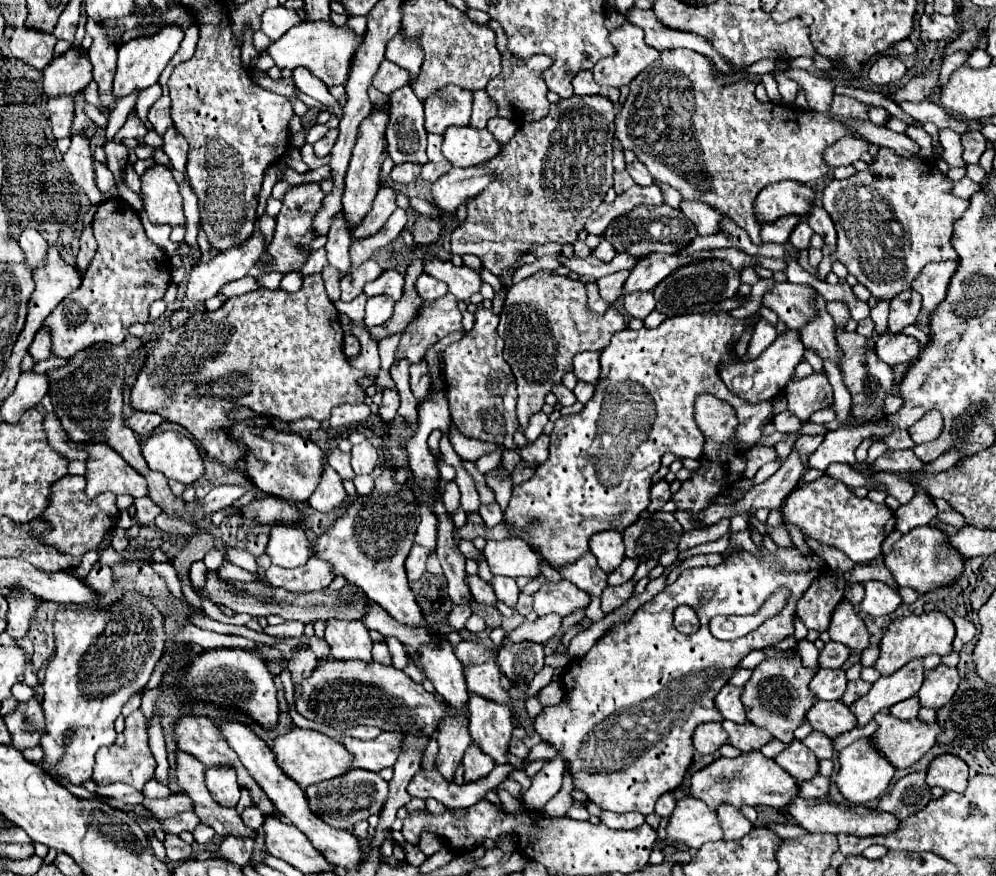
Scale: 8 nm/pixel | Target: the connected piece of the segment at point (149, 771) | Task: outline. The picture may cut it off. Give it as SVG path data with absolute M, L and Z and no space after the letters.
M138 709L134 713L130 713L125 718L125 729L123 731L125 737L125 746L110 745L110 747L102 747L96 753L96 765L94 765L94 775L92 781L96 785L110 785L110 783L126 783L136 787L138 791L144 789L144 785L154 777L154 769L156 769L156 761L154 755L150 753L148 723L144 713Z

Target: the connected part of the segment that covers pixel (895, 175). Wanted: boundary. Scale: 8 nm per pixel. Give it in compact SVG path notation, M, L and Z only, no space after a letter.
M884 147L884 149L880 149L878 155L874 157L874 165L870 165L870 169L860 171L860 173L856 173L856 175L850 175L850 177L846 177L846 179L842 179L842 181L832 179L832 181L826 185L824 193L822 193L822 207L828 211L828 215L832 217L834 225L836 225L836 231L838 231L838 245L836 245L836 251L832 253L830 259L832 259L832 261L842 261L842 263L846 265L848 273L854 275L874 297L878 297L878 299L882 299L882 297L892 299L892 297L896 297L898 293L912 289L912 281L918 277L918 273L924 269L924 265L928 265L928 263L932 263L932 261L946 261L946 259L958 261L958 255L956 255L954 247L950 245L950 237L952 237L952 227L954 227L954 223L962 217L962 213L968 209L968 205L970 205L968 199L960 199L960 197L956 197L956 195L952 193L952 183L950 183L950 179L948 179L946 173L942 173L932 161L924 161L922 157L900 157L900 155L892 153L892 149Z

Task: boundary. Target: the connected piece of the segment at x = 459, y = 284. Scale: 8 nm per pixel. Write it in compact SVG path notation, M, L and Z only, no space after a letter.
M426 259L424 273L448 283L448 291L462 301L468 301L474 293L482 287L482 275L480 271L468 269L468 267L456 267L450 261L438 261L438 259Z

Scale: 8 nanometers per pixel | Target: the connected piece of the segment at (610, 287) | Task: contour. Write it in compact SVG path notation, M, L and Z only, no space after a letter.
M618 271L618 273L612 273L612 275L598 279L602 299L606 299L608 303L614 303L622 295L624 281L628 279L628 275L630 275L630 271Z

